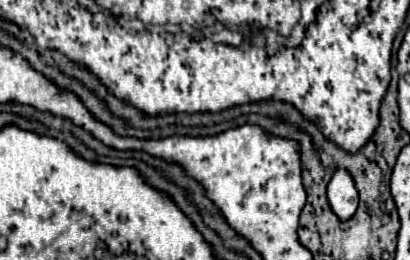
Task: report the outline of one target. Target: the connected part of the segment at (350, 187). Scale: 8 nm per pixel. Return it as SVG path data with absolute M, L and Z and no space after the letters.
M336 169L328 183L328 201L332 211L344 221L356 213L358 189L352 175L346 169Z

